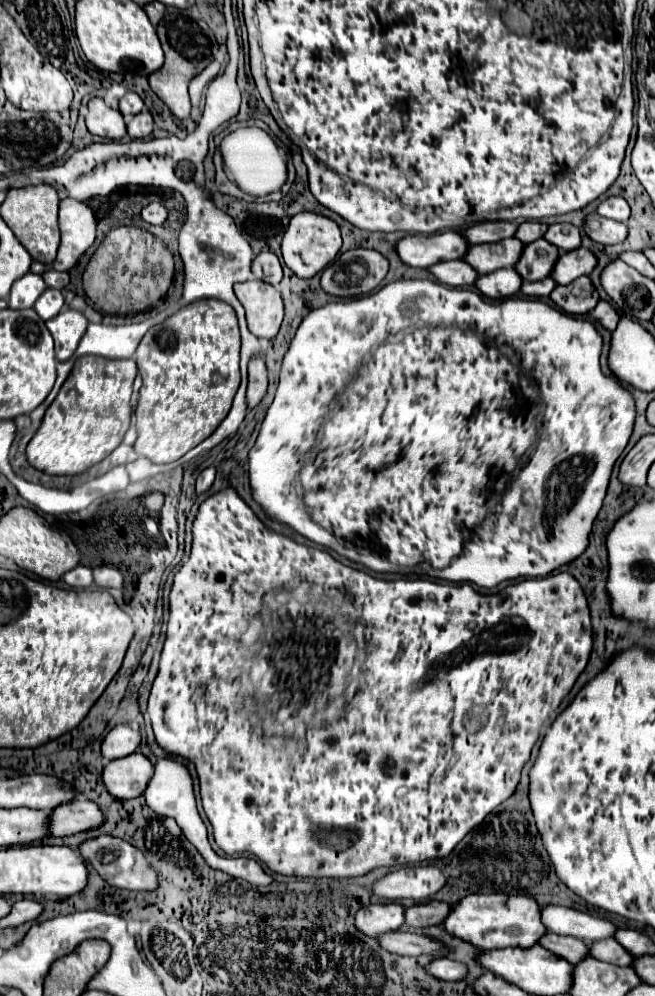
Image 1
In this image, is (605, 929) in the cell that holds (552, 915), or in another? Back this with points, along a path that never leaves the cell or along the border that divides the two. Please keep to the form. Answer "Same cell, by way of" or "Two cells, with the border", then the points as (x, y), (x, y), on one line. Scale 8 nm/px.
Same cell, by way of (579, 928)

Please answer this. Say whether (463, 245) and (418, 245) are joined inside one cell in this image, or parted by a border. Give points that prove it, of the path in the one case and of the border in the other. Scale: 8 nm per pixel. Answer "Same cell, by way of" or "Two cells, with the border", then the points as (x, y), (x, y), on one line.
Same cell, by way of (440, 241)

